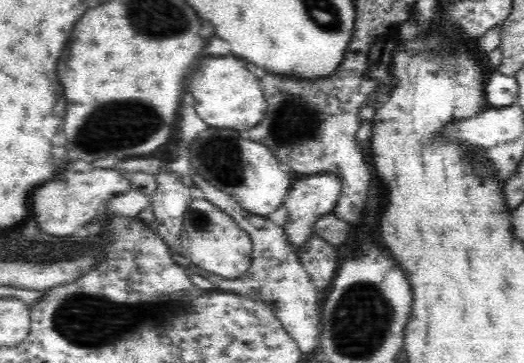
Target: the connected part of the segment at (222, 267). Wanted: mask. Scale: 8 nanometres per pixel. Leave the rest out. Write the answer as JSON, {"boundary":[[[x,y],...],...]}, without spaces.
{"boundary":[[[202,197],[193,199],[185,212],[181,241],[180,254],[189,257],[191,264],[228,280],[238,278],[251,265],[253,244],[250,235],[229,214]]]}

